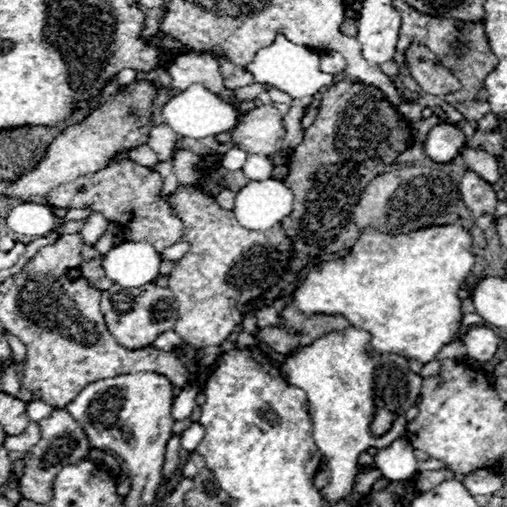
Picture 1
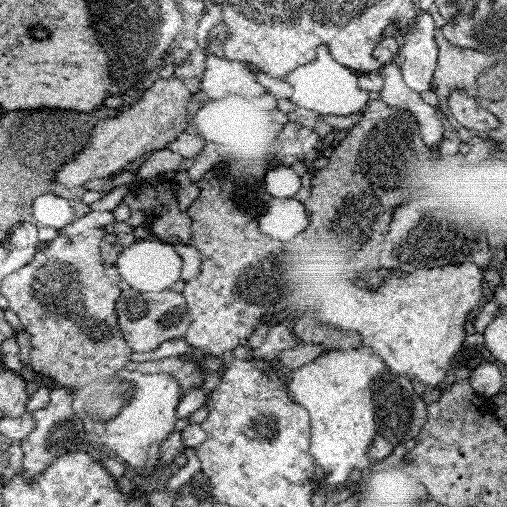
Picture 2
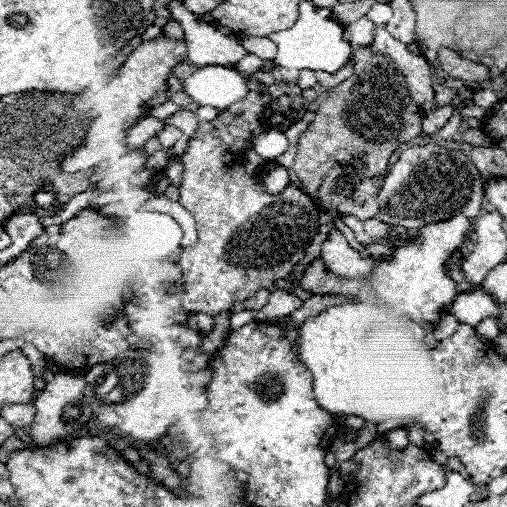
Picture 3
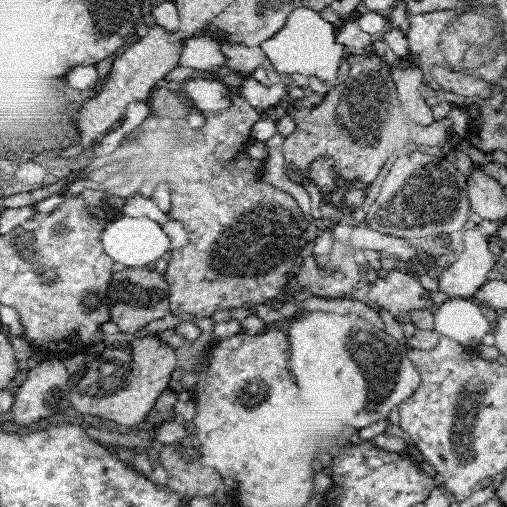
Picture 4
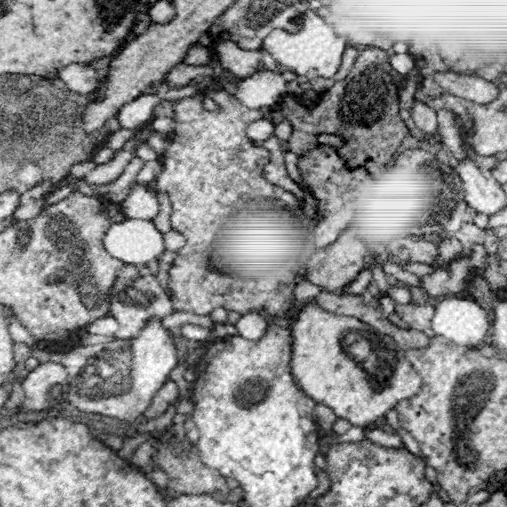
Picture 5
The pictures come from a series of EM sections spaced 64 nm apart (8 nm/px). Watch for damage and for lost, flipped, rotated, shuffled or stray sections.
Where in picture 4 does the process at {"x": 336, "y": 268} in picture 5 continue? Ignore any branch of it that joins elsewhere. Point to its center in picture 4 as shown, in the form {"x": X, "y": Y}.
{"x": 339, "y": 285}

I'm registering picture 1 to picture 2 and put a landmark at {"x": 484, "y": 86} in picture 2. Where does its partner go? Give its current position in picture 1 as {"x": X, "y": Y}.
{"x": 446, "y": 51}

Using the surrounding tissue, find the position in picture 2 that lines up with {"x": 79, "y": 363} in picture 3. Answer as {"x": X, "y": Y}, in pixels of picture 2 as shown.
{"x": 73, "y": 376}

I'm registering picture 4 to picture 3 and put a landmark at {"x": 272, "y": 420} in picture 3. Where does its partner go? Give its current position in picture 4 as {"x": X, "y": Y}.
{"x": 257, "y": 427}

